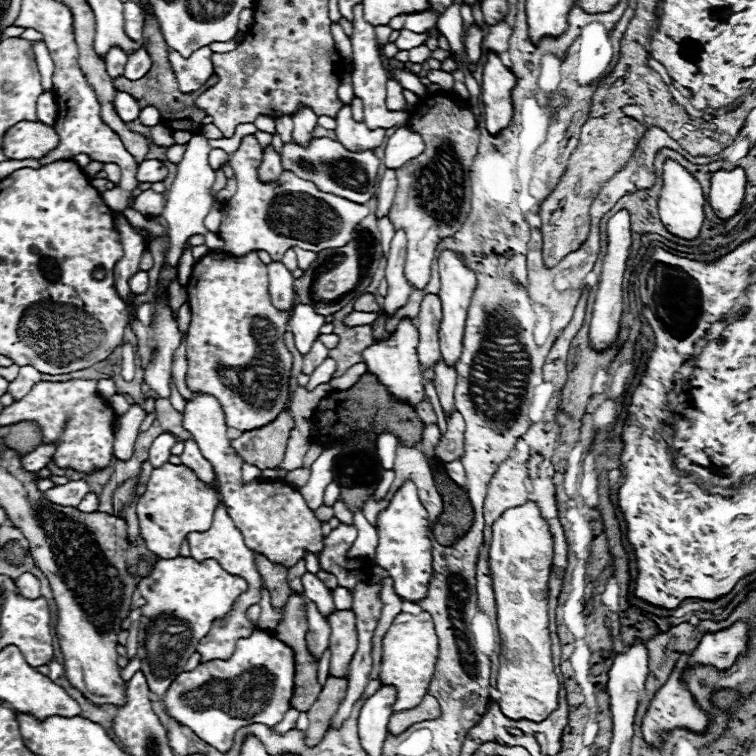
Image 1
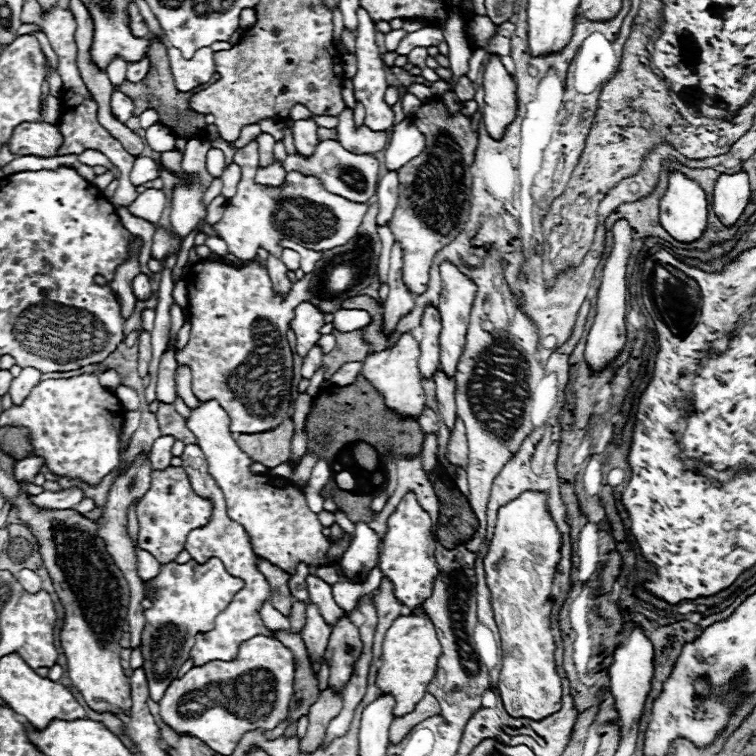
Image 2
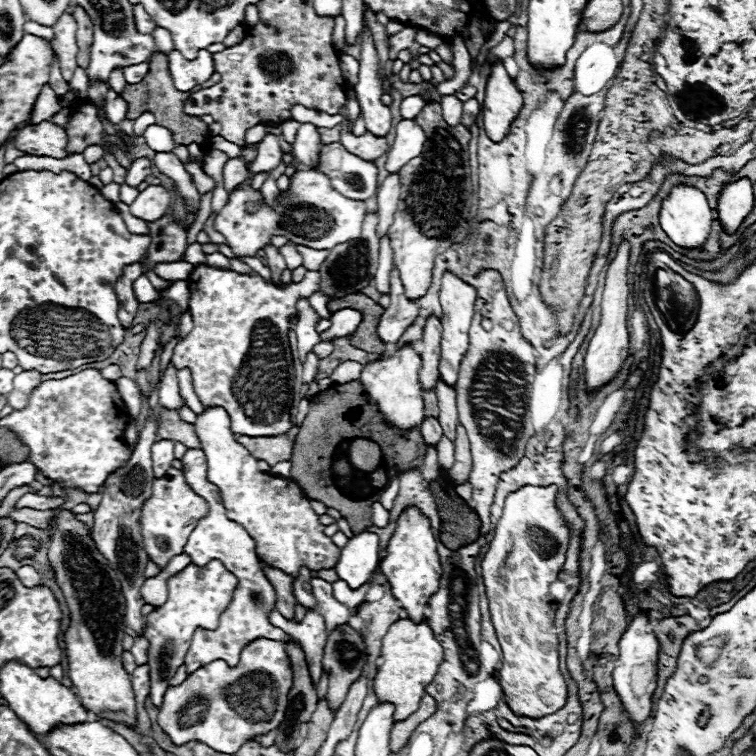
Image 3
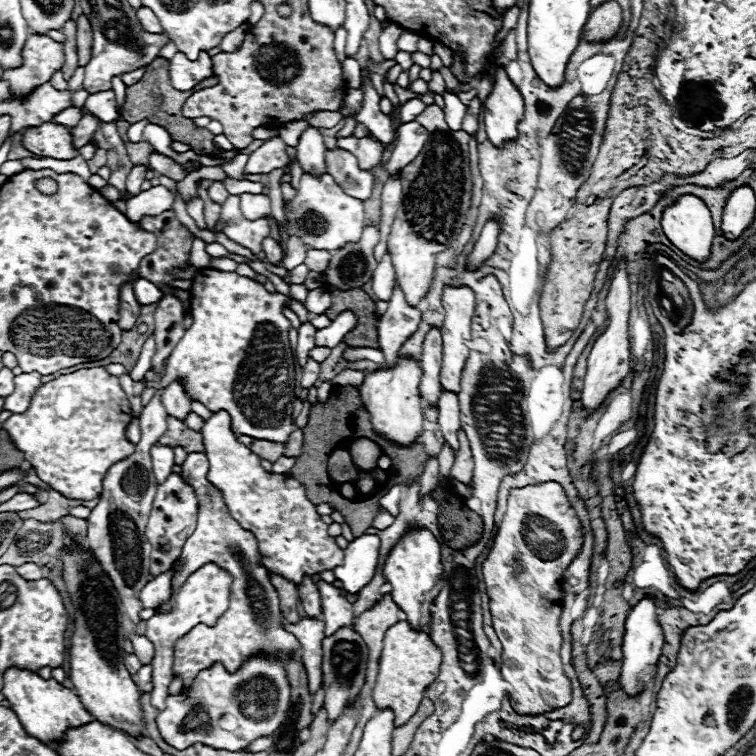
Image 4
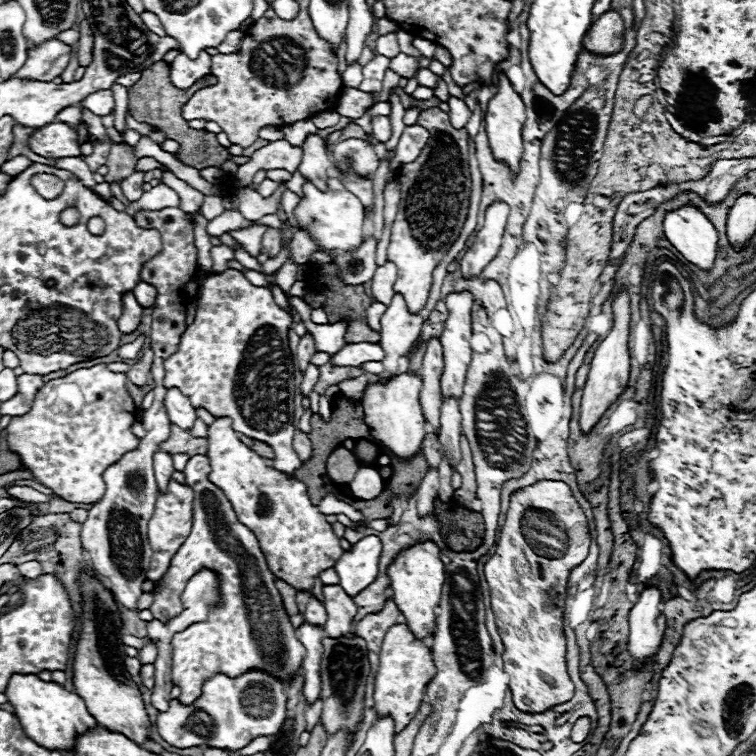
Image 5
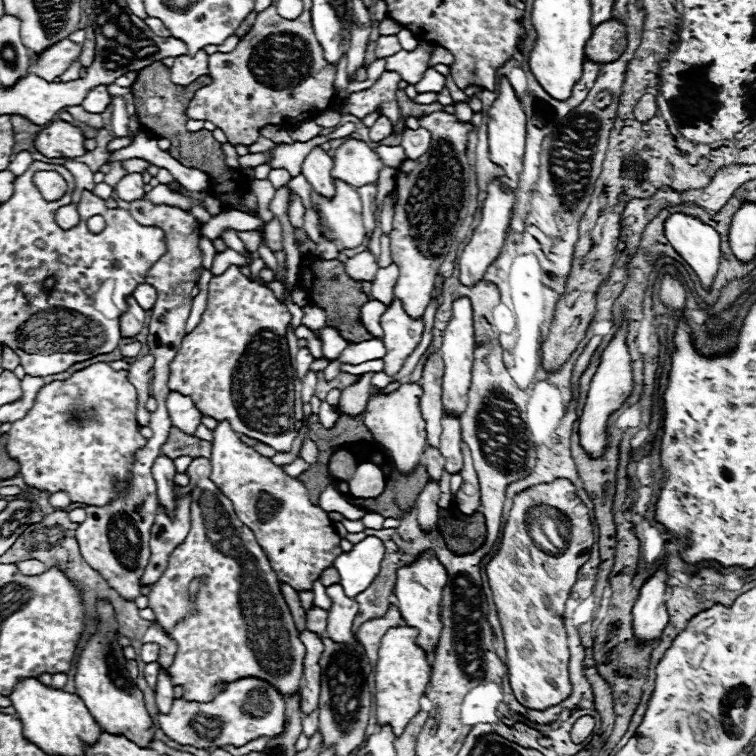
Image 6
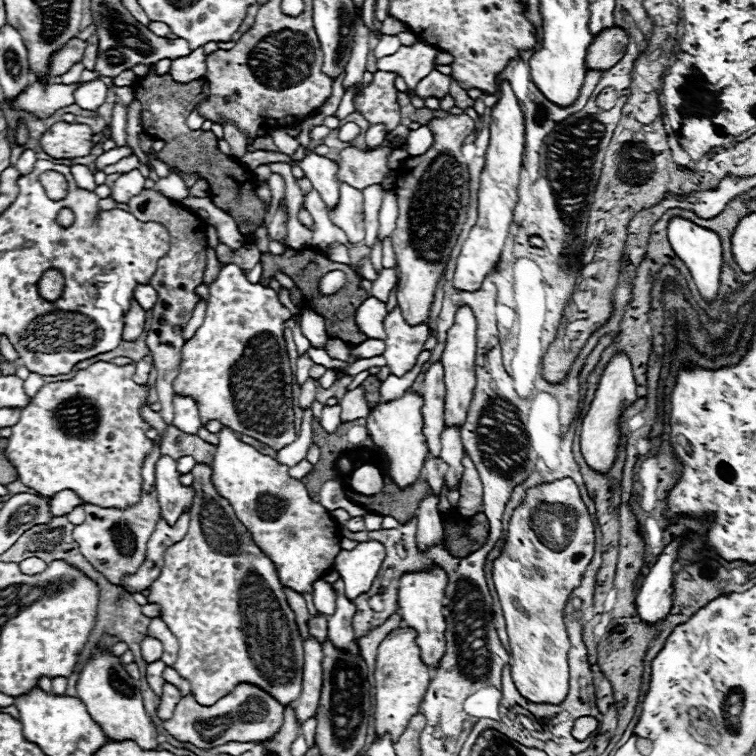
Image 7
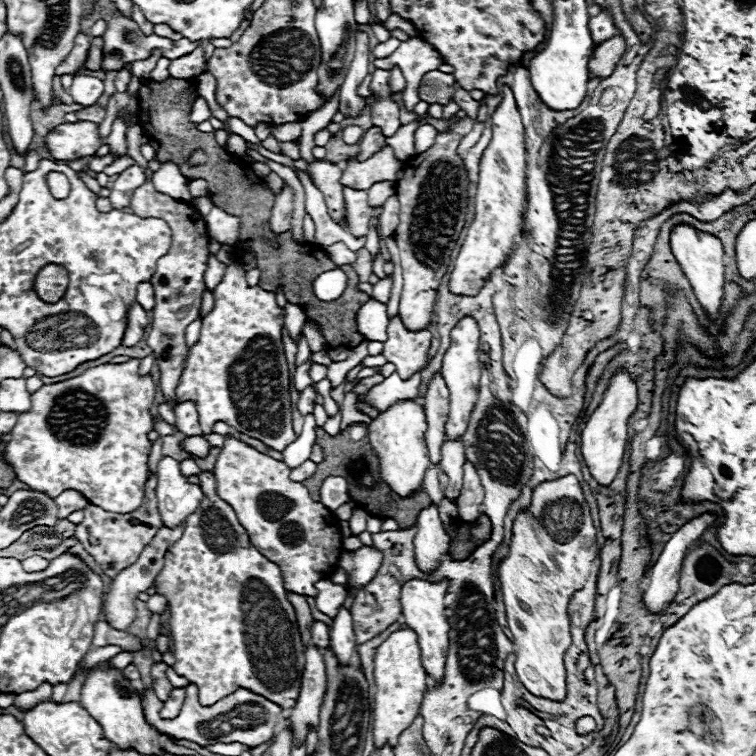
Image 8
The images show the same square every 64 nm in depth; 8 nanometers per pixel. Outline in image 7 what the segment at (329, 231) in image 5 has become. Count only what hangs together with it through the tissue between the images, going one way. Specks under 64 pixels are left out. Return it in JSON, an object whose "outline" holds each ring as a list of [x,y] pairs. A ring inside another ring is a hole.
{"outline":[[[340,182],[340,200],[336,208],[328,210],[330,220],[344,230],[350,244],[358,244],[364,240],[364,208],[362,208],[362,192]]]}

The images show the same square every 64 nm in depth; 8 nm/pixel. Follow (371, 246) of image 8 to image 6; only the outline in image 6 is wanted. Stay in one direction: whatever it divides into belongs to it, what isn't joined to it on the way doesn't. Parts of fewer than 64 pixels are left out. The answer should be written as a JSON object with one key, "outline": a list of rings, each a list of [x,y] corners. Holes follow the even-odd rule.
{"outline":[[[366,184],[366,186],[360,186],[356,188],[356,192],[360,192],[360,200],[362,200],[362,206],[364,206],[364,226],[366,226],[366,232],[372,232],[374,230],[374,210],[376,210],[376,186],[374,184]]]}

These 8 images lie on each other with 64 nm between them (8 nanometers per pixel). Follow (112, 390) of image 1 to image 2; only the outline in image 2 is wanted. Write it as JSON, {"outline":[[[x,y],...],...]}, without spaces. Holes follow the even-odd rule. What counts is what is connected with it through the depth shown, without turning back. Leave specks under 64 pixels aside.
{"outline":[[[109,369],[98,375],[101,385],[107,387],[112,392],[115,392],[116,388],[120,384],[120,376],[115,370]]]}

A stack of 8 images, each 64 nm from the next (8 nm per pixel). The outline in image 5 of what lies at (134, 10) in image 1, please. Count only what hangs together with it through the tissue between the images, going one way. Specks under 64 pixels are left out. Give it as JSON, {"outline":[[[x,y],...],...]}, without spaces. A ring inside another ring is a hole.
{"outline":[[[144,10],[144,12],[140,14],[140,18],[144,20],[144,24],[146,24],[146,28],[148,28],[150,32],[156,32],[158,36],[166,36],[166,32],[164,32],[164,28],[162,28],[162,24],[160,24],[160,20],[158,20],[156,14]]]}

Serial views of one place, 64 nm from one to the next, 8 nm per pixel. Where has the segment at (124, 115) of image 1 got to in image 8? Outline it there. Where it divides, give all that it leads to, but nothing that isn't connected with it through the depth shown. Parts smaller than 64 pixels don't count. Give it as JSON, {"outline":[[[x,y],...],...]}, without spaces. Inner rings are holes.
{"outline":[[[84,74],[76,76],[72,82],[72,88],[70,88],[70,96],[80,106],[96,104],[98,98],[102,96],[102,92],[104,92],[104,82],[98,78],[92,78],[92,76],[84,76]]]}

